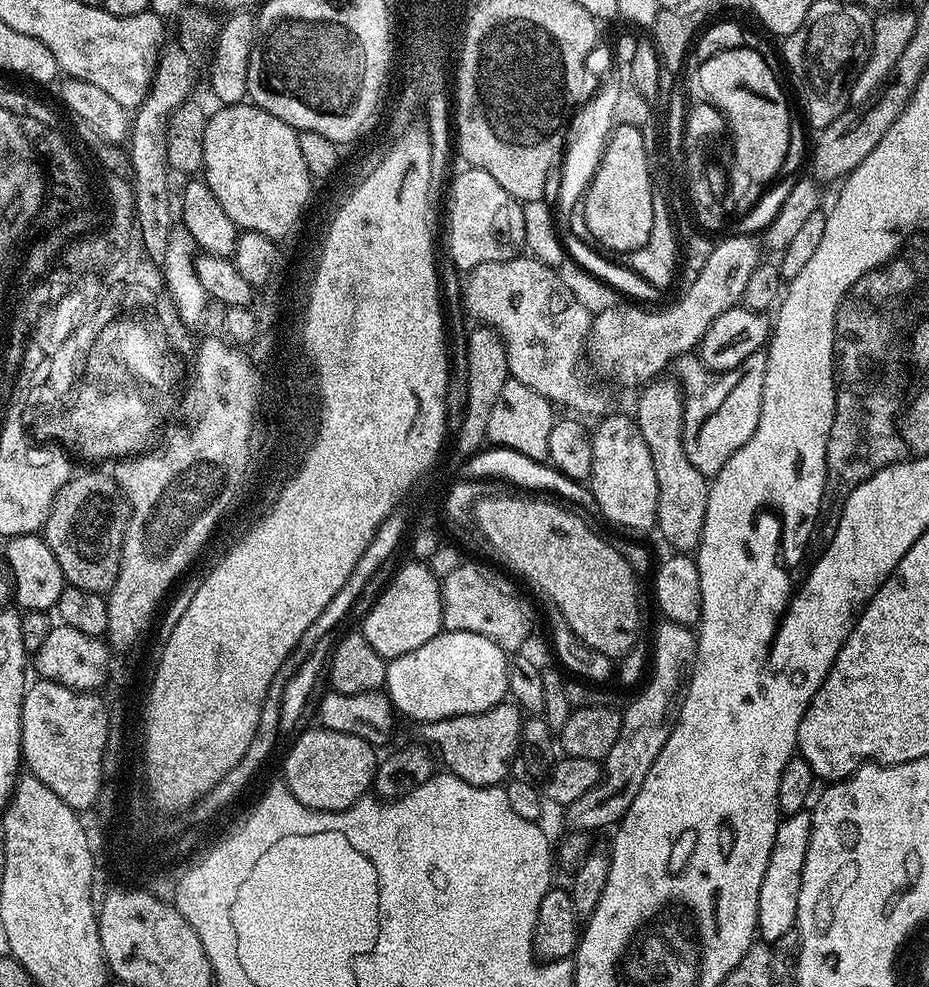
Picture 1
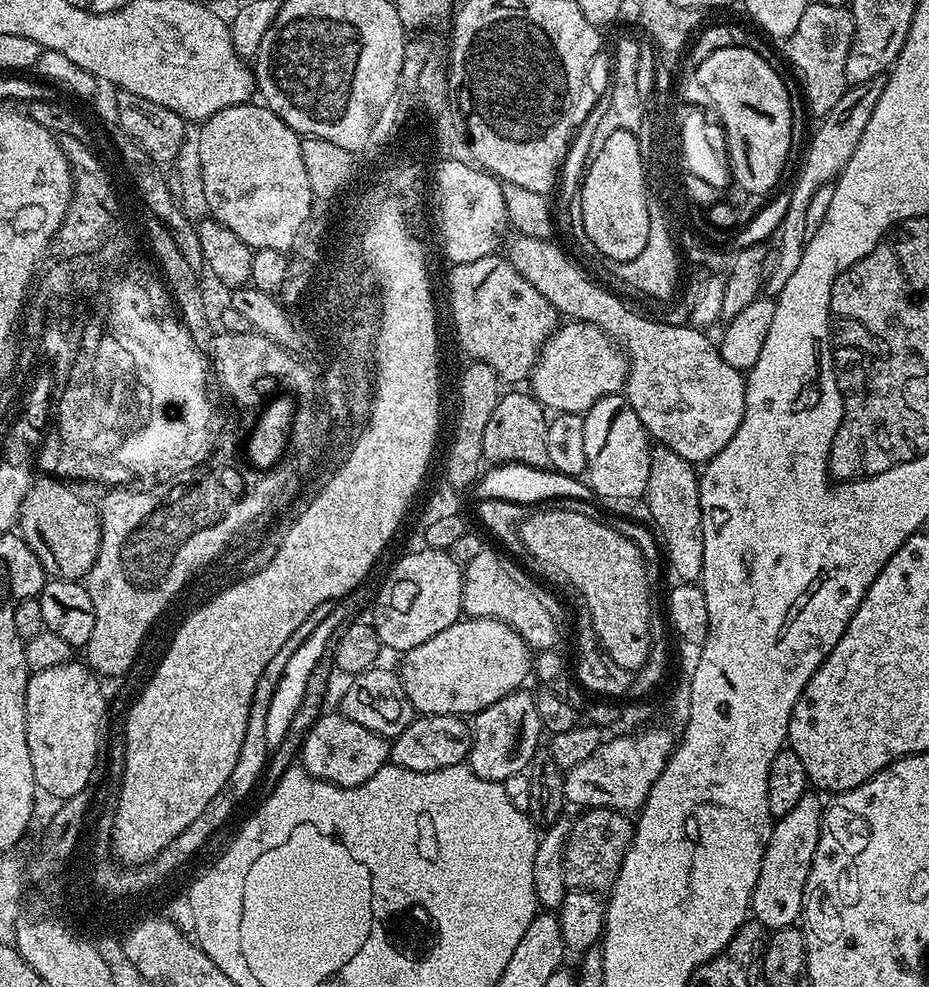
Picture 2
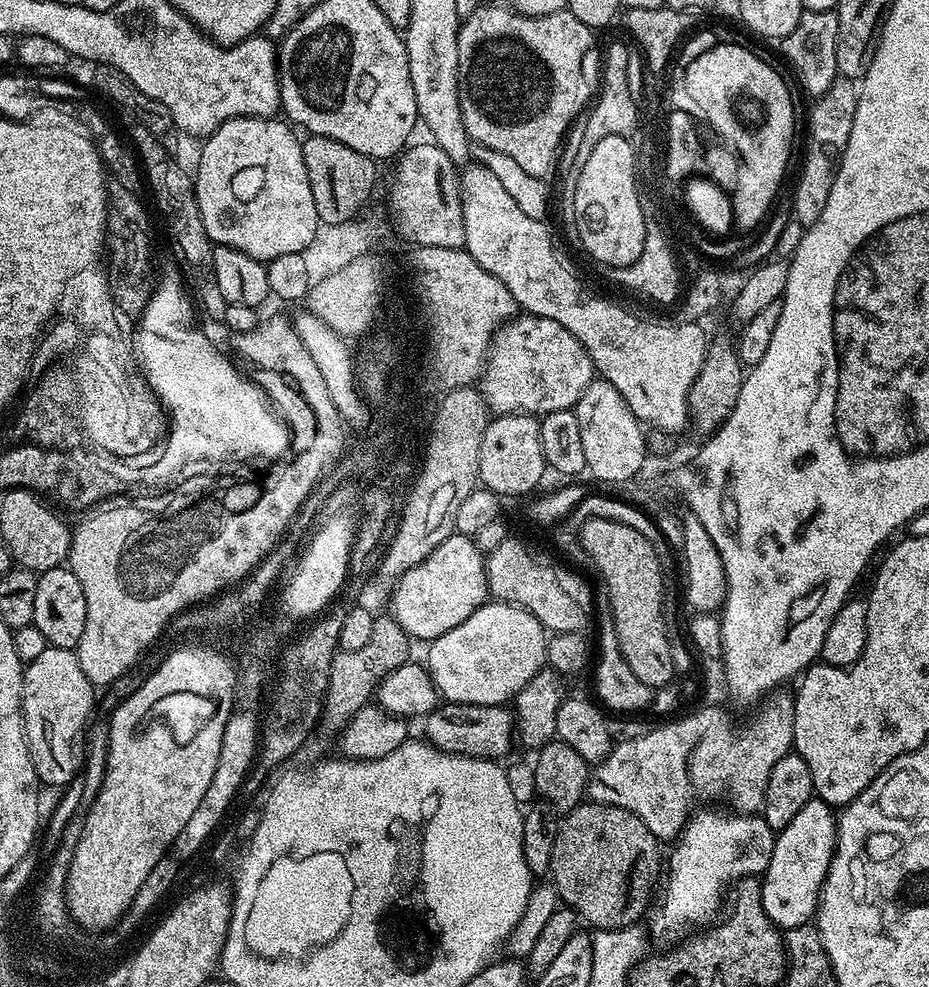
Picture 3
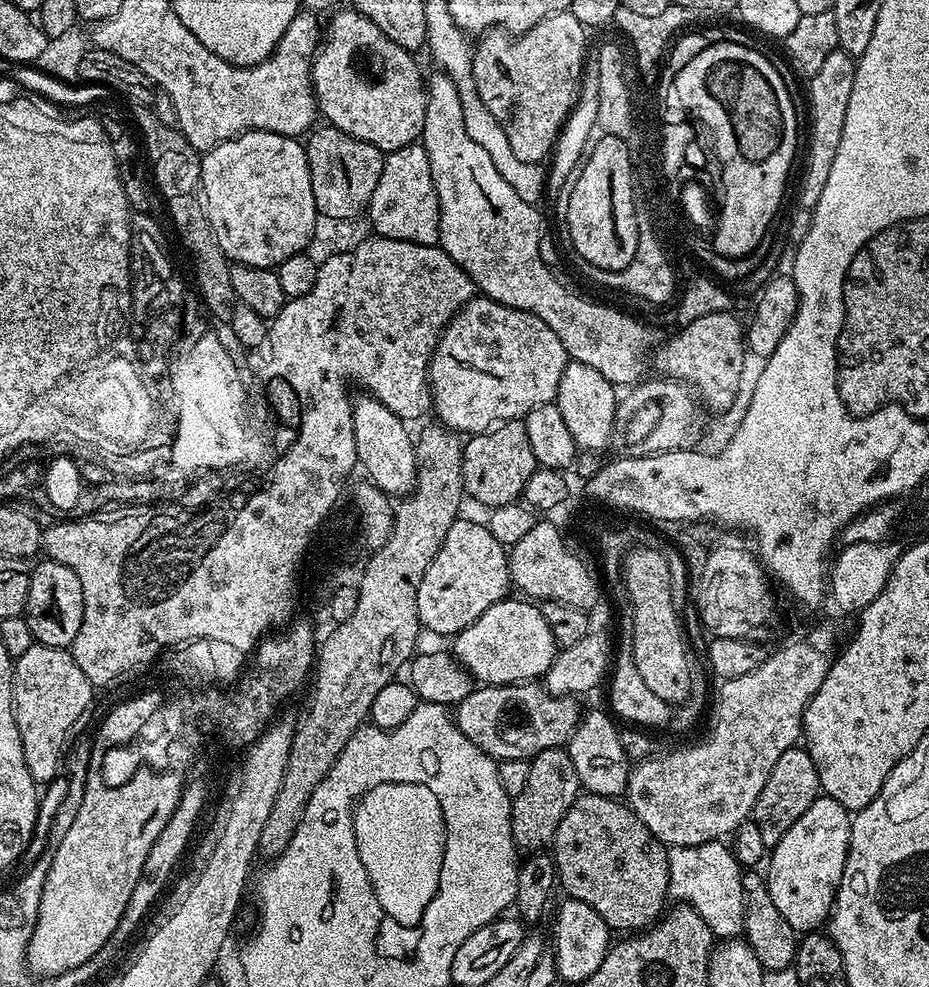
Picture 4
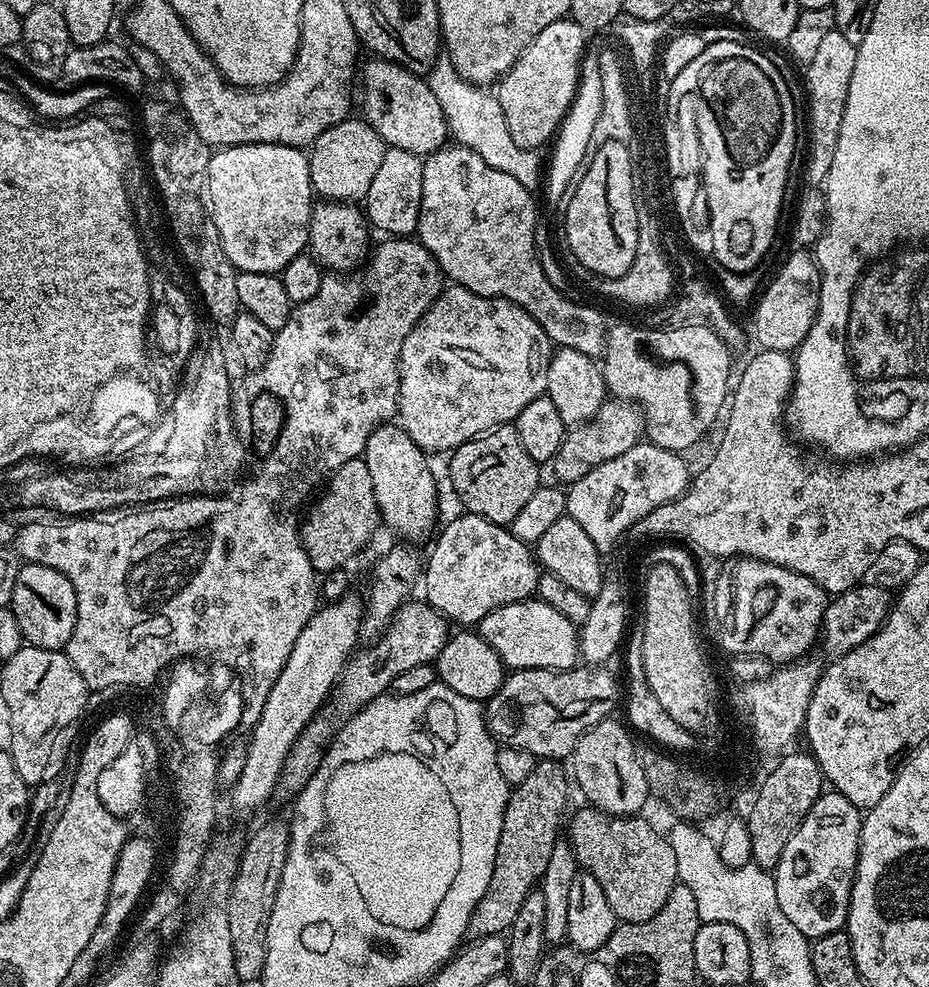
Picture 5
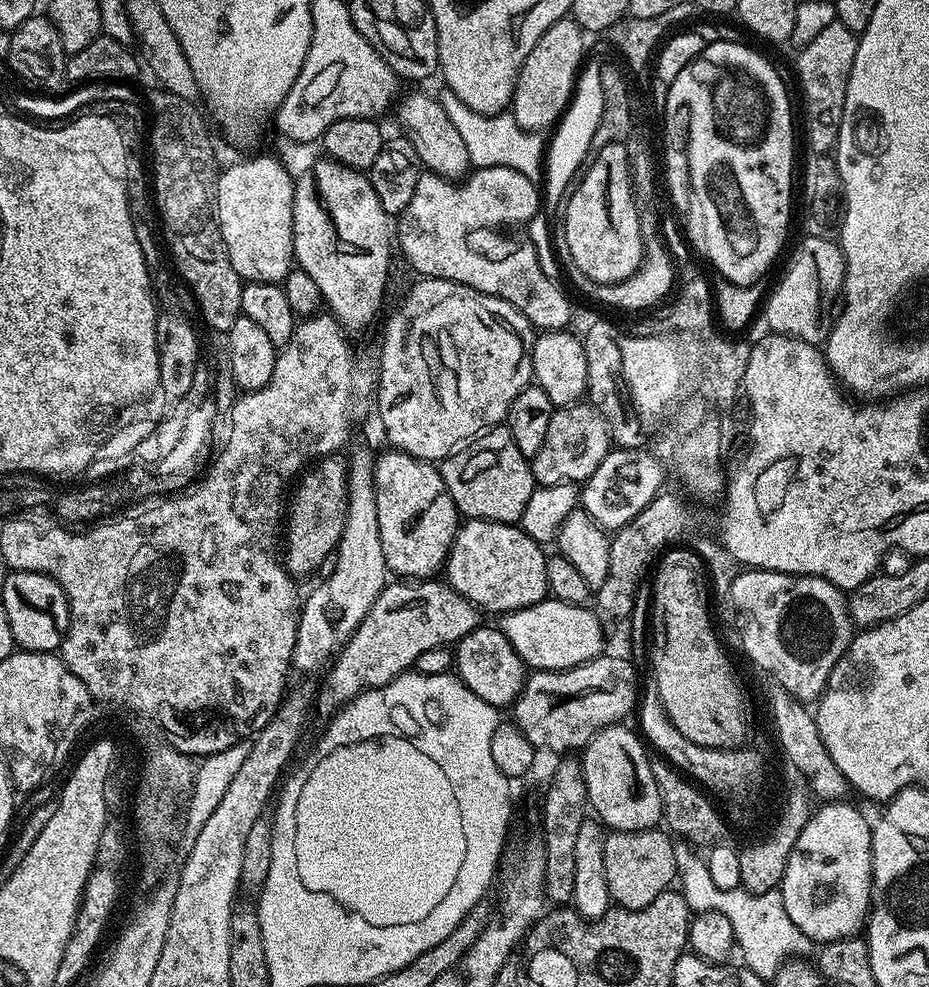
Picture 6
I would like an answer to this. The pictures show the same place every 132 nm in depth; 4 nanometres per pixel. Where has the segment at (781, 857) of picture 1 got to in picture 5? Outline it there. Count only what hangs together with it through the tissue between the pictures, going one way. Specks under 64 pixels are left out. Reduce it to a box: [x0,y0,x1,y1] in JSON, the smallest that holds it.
[775,790,862,938]

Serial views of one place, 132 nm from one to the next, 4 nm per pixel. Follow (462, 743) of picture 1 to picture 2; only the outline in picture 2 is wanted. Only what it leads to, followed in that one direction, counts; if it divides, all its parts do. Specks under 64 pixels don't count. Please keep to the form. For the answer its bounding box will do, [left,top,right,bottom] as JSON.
[466,690,545,782]

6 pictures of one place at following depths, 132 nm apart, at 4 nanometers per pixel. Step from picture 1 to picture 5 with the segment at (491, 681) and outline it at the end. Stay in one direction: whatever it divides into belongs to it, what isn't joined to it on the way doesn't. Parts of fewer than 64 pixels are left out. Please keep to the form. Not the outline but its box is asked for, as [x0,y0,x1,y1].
[478,598,580,670]

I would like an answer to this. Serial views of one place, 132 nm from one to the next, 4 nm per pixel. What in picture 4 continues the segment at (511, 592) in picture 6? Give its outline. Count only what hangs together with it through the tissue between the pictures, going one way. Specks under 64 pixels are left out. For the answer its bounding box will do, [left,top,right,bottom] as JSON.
[416,519,509,638]

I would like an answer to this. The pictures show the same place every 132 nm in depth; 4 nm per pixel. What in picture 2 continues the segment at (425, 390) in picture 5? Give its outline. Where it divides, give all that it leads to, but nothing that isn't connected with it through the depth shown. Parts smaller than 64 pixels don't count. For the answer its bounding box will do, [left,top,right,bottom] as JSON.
[530,322,628,414]

